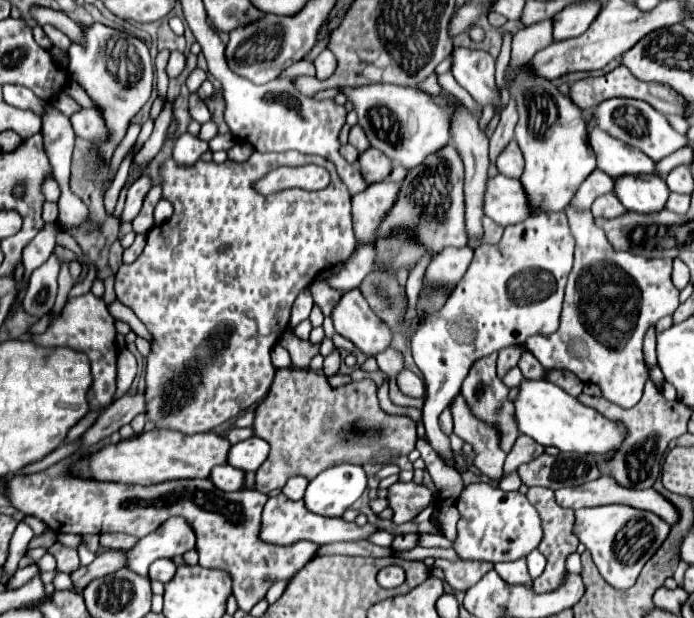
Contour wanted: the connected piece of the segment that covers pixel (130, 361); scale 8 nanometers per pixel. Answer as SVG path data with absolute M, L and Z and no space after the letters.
M127 348L119 352L119 360L117 360L117 382L119 382L119 388L117 388L117 398L121 394L125 394L133 382L137 374L137 360Z

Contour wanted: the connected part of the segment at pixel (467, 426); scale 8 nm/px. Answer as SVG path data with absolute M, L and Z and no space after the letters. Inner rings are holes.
M461 394L451 402L449 408L451 408L453 420L455 420L455 434L459 438L463 438L465 442L473 444L473 448L477 452L477 456L473 458L473 464L489 478L499 480L503 476L501 468L503 468L503 460L505 460L505 452L499 448L501 432L497 432L497 428L491 428L489 424L479 420L471 412L469 404L465 402L465 398Z

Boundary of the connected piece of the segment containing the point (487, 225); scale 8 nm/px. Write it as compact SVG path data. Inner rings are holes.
M485 218L483 220L483 228L485 228L485 242L489 244L497 244L503 236L503 226L497 226L493 220Z

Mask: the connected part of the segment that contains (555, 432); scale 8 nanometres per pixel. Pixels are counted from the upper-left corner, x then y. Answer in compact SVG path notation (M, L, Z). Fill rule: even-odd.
M523 380L519 384L519 396L515 400L515 416L519 432L531 436L543 446L557 446L561 452L591 454L595 458L617 454L625 442L629 430L619 420L609 420L595 408L581 404L577 398L569 396L563 388L545 380Z

